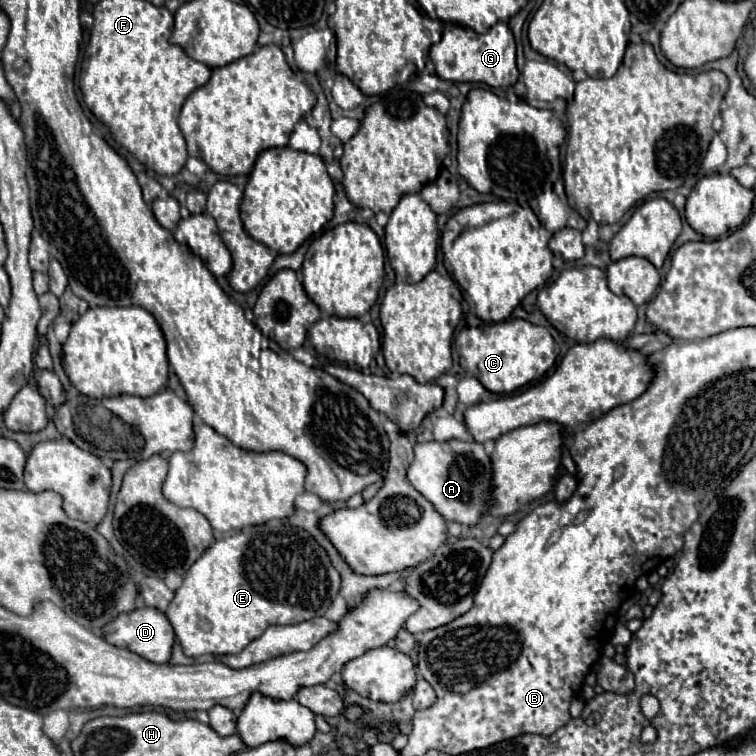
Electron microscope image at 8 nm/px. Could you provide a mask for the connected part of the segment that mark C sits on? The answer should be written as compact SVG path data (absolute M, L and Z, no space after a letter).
M503 320L495 324L483 324L481 328L463 328L455 338L459 364L467 368L489 392L511 394L517 388L543 378L543 374L555 365L555 342L549 330L535 326L527 320Z

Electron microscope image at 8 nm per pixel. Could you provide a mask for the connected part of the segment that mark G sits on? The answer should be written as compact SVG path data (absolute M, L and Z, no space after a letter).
M447 22L443 26L443 38L439 44L433 44L429 52L435 72L443 80L451 82L485 82L493 88L513 86L517 82L517 64L515 64L515 40L507 24L497 22L489 32L477 34L471 28Z

